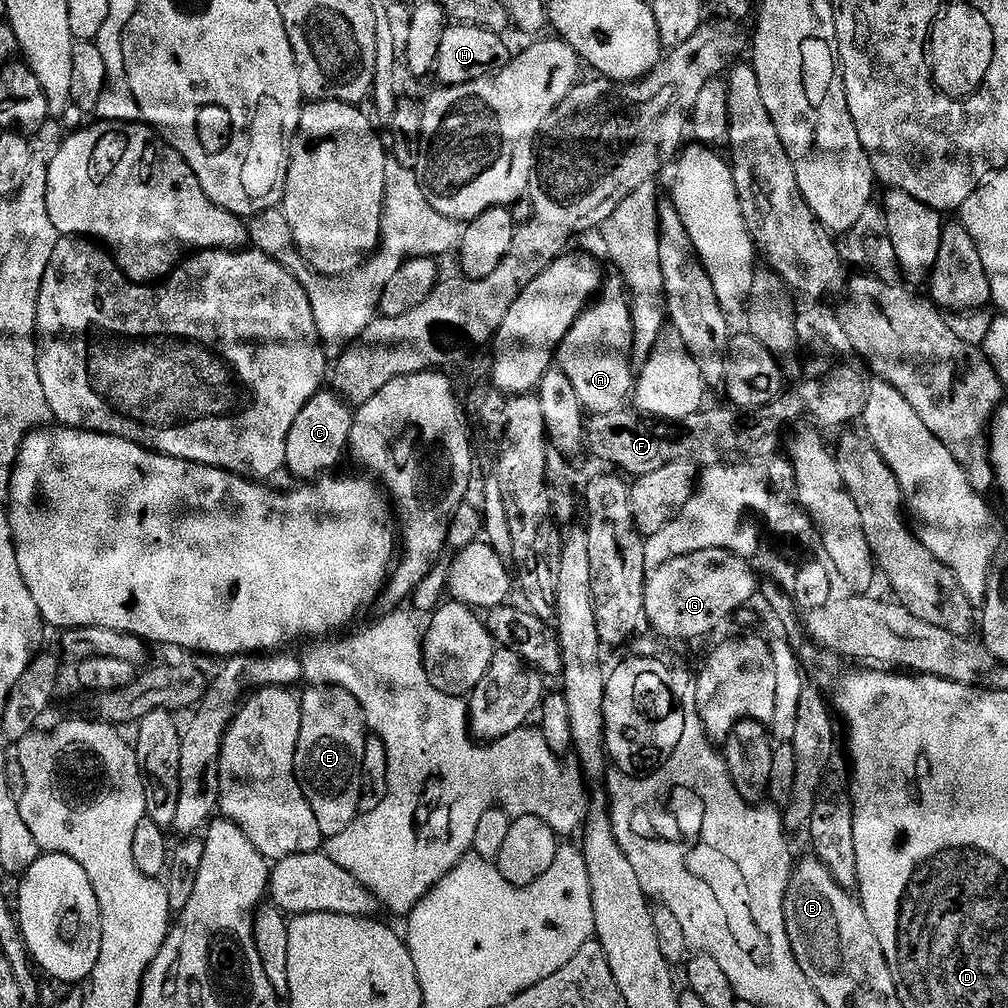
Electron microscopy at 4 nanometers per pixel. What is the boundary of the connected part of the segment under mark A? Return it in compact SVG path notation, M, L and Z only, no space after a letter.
M605 279L598 295L562 338L554 357L555 363L570 378L582 406L592 414L621 411L634 392L634 373L630 353L634 346L632 301L624 281Z

